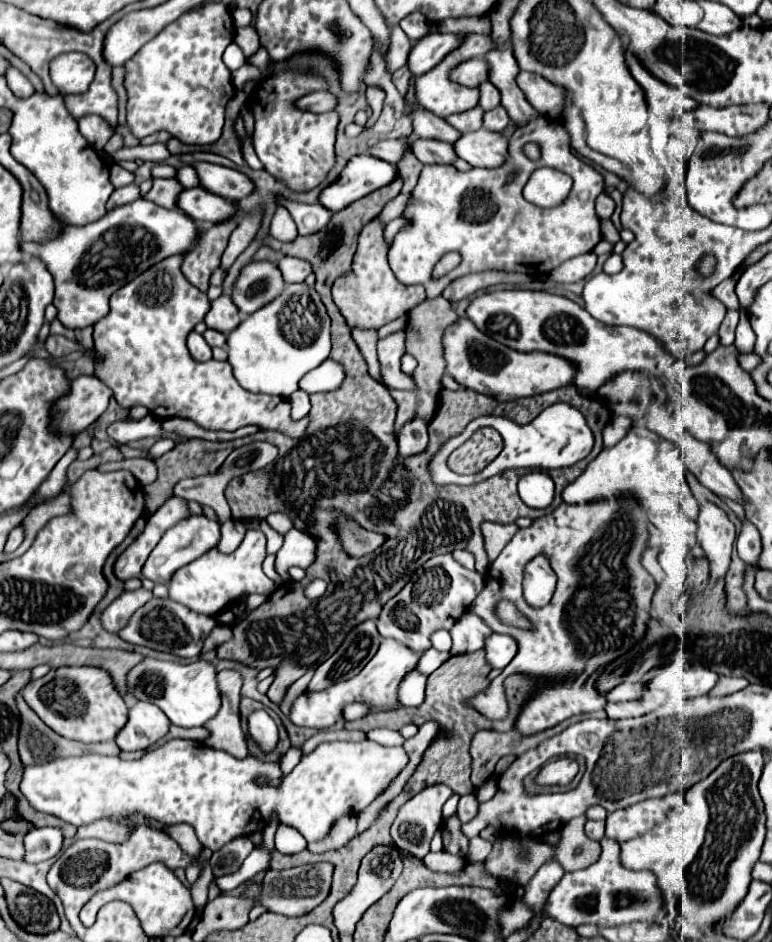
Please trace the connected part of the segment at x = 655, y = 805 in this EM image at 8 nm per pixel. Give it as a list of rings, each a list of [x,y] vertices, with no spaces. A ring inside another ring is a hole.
[[[684,792],[667,794],[664,798],[644,800],[630,808],[610,812],[606,818],[606,838],[622,844],[652,830],[666,814],[684,802]]]

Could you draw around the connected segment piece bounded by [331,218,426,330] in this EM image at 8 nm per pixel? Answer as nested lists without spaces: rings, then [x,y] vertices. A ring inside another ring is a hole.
[[[374,218],[360,232],[350,272],[340,276],[332,285],[334,304],[338,306],[350,328],[378,330],[380,326],[410,312],[414,306],[418,306],[418,302],[426,298],[424,286],[404,286],[396,280],[388,263],[388,249],[388,244],[384,240],[384,222],[380,222],[380,218]]]

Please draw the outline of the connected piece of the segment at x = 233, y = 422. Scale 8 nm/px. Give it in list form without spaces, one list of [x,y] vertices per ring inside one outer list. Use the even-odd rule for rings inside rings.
[[[180,254],[166,258],[112,294],[110,314],[94,324],[94,374],[112,388],[114,398],[126,410],[144,406],[160,420],[186,418],[206,430],[238,430],[242,426],[256,424],[264,430],[284,430],[284,434],[290,434],[292,438],[302,436],[308,426],[308,418],[294,422],[290,418],[290,402],[286,398],[282,400],[280,396],[252,394],[244,390],[236,382],[228,362],[194,362],[194,358],[190,358],[190,352],[186,350],[186,336],[198,322],[204,320],[210,300],[184,278],[180,270],[182,260],[184,256]]]

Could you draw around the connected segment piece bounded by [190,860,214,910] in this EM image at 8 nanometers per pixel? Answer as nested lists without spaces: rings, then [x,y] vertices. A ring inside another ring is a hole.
[[[206,860],[202,864],[200,878],[190,888],[193,903],[197,910],[202,910],[208,903],[208,886],[212,884],[212,880],[214,880],[214,874],[212,874],[210,860]]]

